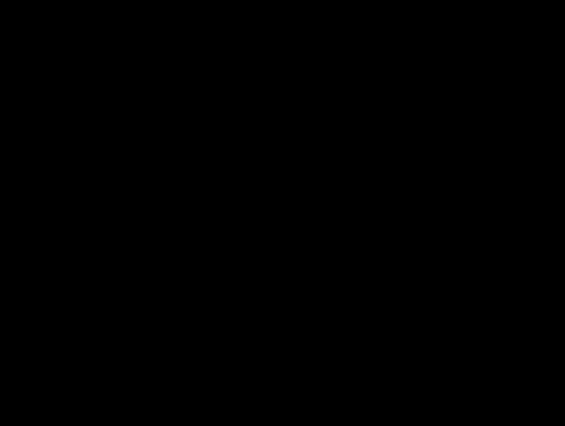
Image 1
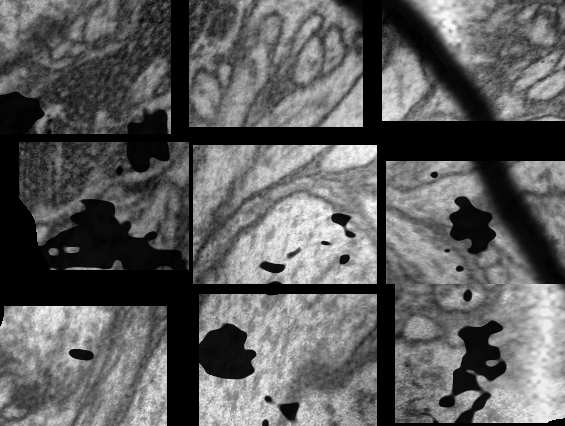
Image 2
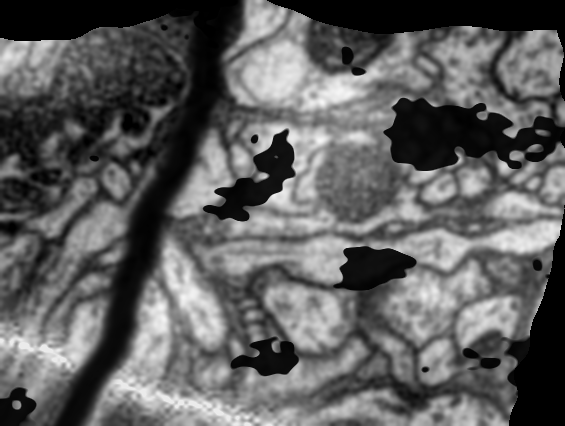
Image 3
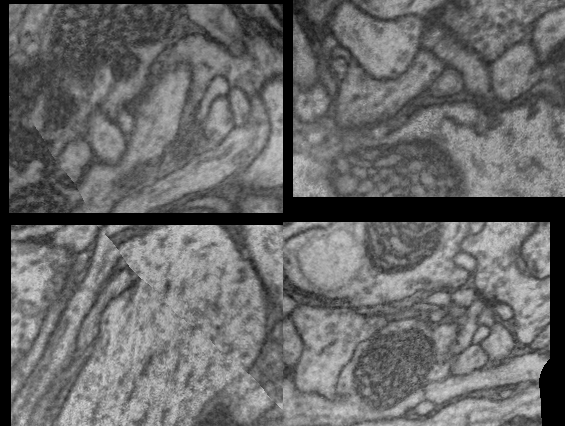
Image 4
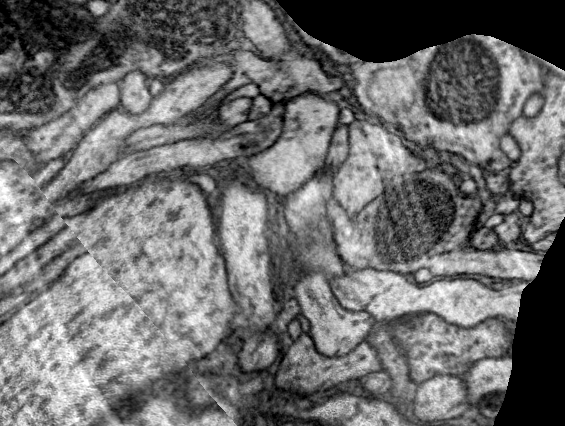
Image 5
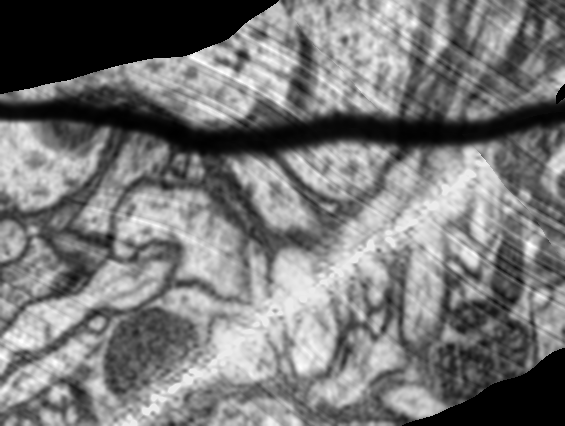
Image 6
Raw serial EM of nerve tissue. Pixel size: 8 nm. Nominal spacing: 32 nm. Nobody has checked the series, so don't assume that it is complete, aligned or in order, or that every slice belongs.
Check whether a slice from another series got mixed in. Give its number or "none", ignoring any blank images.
none

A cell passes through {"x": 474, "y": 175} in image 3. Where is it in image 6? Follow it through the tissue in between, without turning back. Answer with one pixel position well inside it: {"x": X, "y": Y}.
{"x": 51, "y": 419}

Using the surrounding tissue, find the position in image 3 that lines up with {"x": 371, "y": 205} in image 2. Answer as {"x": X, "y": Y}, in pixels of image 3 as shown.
{"x": 174, "y": 264}

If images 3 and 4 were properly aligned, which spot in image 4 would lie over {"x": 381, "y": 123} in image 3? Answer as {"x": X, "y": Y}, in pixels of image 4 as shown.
{"x": 421, "y": 316}

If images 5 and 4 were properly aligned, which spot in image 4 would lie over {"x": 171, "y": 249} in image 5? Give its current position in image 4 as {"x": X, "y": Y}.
{"x": 197, "y": 264}

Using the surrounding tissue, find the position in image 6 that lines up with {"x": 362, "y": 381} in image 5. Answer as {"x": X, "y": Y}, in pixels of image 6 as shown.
{"x": 79, "y": 204}

